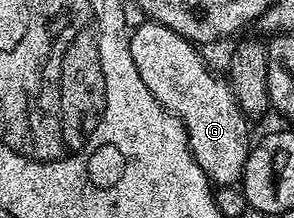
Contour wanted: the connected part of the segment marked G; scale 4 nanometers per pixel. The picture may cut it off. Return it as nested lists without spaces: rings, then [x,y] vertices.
[[[141,21],[137,28],[132,28],[129,48],[131,61],[135,61],[139,77],[143,77],[143,85],[151,89],[161,107],[185,126],[191,153],[210,184],[217,187],[240,184],[251,150],[251,123],[237,104],[230,80],[220,79],[215,72],[209,71],[204,57],[197,52],[200,50],[175,33],[175,29],[167,29],[167,25]]]

